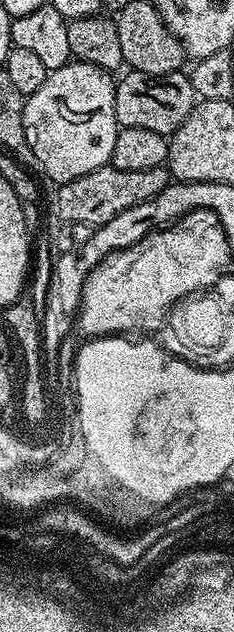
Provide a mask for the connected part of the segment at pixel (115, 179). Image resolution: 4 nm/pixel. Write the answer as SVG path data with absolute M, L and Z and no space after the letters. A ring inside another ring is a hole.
M103 165L83 177L61 182L54 193L54 205L58 208L58 221L75 221L97 227L116 219L120 211L152 199L166 185L171 184L169 168L149 169L148 171L120 171L115 165Z

